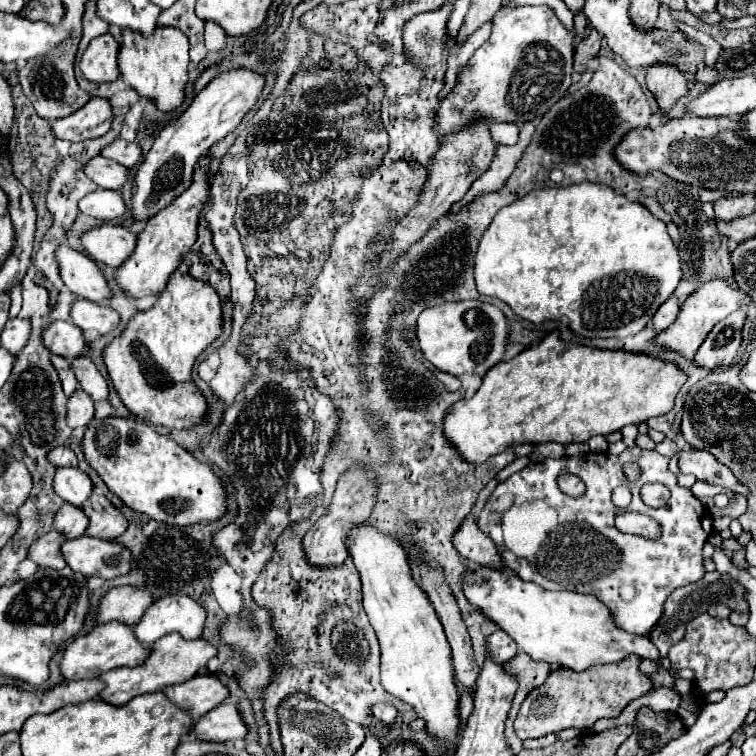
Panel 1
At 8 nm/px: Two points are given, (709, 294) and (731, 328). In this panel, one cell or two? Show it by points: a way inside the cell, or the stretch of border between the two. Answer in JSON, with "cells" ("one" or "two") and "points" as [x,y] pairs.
{"cells":"two","points":[[694,361],[697,350],[707,339],[709,332],[715,327],[715,324],[727,319],[727,316],[730,316],[733,312],[740,310]]}

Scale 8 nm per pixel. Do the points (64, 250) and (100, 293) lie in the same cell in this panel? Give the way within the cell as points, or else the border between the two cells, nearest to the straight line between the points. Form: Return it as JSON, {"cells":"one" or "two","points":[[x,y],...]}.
{"cells":"one","points":[[93,294]]}

